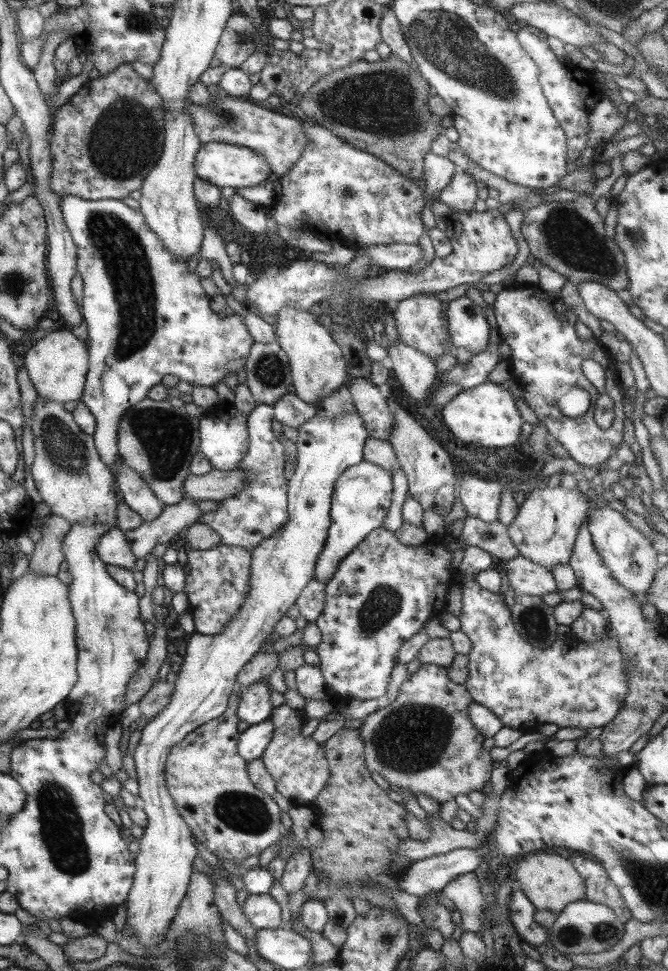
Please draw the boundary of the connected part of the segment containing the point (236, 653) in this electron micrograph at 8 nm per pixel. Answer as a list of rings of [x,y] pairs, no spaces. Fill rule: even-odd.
[[[343,413],[335,418],[313,415],[311,419],[303,421],[297,427],[297,441],[295,441],[296,465],[292,477],[286,481],[287,518],[285,524],[271,534],[269,538],[259,542],[251,551],[249,593],[241,604],[238,612],[225,624],[220,634],[203,635],[192,633],[187,642],[185,658],[173,684],[173,692],[169,694],[169,702],[150,722],[145,724],[139,735],[139,740],[133,750],[133,765],[135,778],[138,784],[138,796],[142,800],[141,808],[147,817],[147,826],[138,840],[139,849],[133,854],[135,872],[132,887],[129,889],[125,901],[125,923],[131,930],[137,944],[141,948],[153,948],[161,944],[163,934],[169,928],[171,918],[177,912],[177,904],[189,884],[193,872],[193,859],[197,856],[197,849],[191,841],[191,832],[183,822],[173,798],[165,788],[165,759],[171,747],[181,742],[181,739],[195,728],[221,716],[229,704],[229,695],[236,690],[235,677],[241,668],[256,654],[264,649],[264,643],[269,635],[275,634],[278,623],[284,619],[284,613],[294,605],[303,588],[314,577],[315,561],[325,544],[325,537],[330,525],[330,500],[333,494],[333,485],[337,477],[348,467],[362,461],[362,448],[367,438],[367,431],[363,427],[363,419],[353,413]]]

